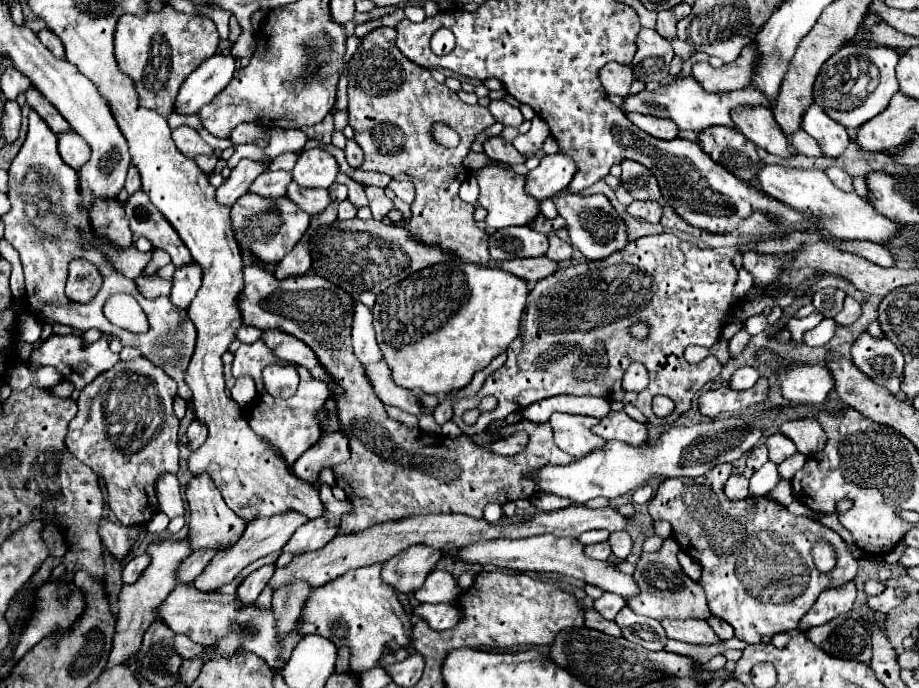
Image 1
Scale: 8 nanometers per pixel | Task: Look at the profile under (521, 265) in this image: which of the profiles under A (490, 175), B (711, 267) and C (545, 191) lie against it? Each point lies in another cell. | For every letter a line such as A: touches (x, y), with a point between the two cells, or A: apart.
A: apart
B: touches (548, 276)
C: apart

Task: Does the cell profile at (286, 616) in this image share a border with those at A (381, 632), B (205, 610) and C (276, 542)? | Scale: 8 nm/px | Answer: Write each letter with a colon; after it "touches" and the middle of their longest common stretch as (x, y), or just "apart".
A: touches (302, 606)
B: touches (273, 624)
C: apart

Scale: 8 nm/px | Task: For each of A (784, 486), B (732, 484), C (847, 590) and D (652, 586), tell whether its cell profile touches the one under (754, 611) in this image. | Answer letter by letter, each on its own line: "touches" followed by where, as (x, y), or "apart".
A: touches (776, 501)
B: touches (725, 493)
C: touches (816, 600)
D: touches (705, 598)

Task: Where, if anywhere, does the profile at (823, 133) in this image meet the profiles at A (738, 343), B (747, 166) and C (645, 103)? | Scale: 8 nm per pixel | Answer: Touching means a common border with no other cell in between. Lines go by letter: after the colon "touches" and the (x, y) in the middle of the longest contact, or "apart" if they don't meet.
A: apart
B: apart
C: apart

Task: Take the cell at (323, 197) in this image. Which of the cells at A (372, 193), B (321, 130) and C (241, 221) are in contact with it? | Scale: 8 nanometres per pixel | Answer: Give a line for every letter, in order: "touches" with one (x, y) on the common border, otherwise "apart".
A: apart
B: apart
C: touches (298, 205)

